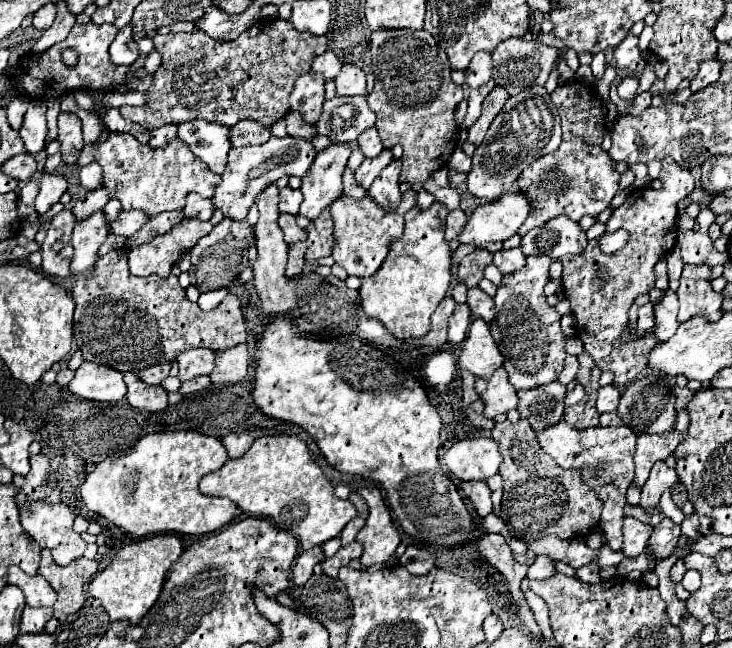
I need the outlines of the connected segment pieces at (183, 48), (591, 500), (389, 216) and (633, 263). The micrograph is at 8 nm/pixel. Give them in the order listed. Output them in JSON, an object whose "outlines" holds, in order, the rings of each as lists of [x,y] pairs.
{"outlines":[[[[267,18],[253,24],[247,32],[243,32],[237,40],[221,42],[207,36],[203,30],[193,30],[185,34],[167,34],[155,36],[155,50],[163,56],[163,64],[155,72],[153,84],[147,92],[147,106],[121,106],[119,112],[123,118],[147,126],[163,126],[163,124],[181,124],[197,118],[217,122],[223,126],[235,126],[241,120],[253,118],[265,126],[273,126],[279,118],[289,112],[289,94],[299,74],[307,74],[311,70],[311,62],[315,56],[327,50],[325,36],[311,36],[311,32],[295,32],[289,20]]],[[[509,420],[499,422],[491,430],[491,438],[499,442],[503,464],[499,474],[503,478],[503,506],[501,518],[509,528],[511,536],[521,542],[529,542],[547,534],[557,534],[563,540],[587,536],[599,522],[601,502],[583,484],[579,472],[563,470],[547,456],[535,440],[535,430],[527,420],[511,424]]],[[[407,190],[403,194],[403,200],[395,212],[385,212],[381,210],[369,196],[363,200],[353,200],[347,196],[337,198],[331,204],[331,214],[335,220],[335,250],[333,250],[333,260],[347,270],[351,276],[367,278],[373,276],[383,260],[387,258],[389,244],[391,240],[399,238],[403,234],[403,216],[415,206],[417,192]]],[[[665,158],[661,170],[663,188],[641,188],[633,190],[629,198],[615,208],[613,216],[607,222],[607,232],[627,230],[627,244],[613,252],[605,254],[599,248],[597,240],[589,240],[585,252],[577,256],[563,256],[559,262],[563,264],[563,290],[571,302],[573,316],[577,320],[577,336],[583,340],[585,352],[589,352],[595,364],[601,370],[611,370],[615,374],[613,384],[623,388],[633,382],[643,368],[647,368],[647,352],[659,344],[657,336],[645,336],[641,340],[619,340],[623,330],[629,324],[629,308],[641,294],[649,294],[655,288],[655,272],[653,266],[667,256],[675,242],[677,232],[677,202],[689,196],[695,188],[693,176],[689,170],[683,170],[675,160]]]]}

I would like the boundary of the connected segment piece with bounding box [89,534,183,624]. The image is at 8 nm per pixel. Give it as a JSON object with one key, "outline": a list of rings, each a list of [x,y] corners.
{"outline":[[[157,534],[131,542],[123,546],[117,552],[117,556],[111,560],[111,564],[91,580],[89,594],[101,600],[103,608],[107,610],[113,622],[127,618],[131,624],[138,624],[149,612],[149,608],[155,604],[163,588],[165,574],[171,568],[171,564],[181,556],[181,552],[183,546],[179,538],[173,534]]]}

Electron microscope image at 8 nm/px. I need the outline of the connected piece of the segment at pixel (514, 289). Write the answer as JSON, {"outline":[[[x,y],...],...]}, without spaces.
{"outline":[[[527,256],[527,264],[503,276],[501,286],[495,294],[495,320],[491,322],[491,336],[495,338],[501,354],[505,356],[503,368],[509,374],[511,386],[517,390],[535,388],[559,378],[565,362],[565,336],[559,328],[561,316],[553,306],[547,304],[543,294],[543,286],[549,280],[549,264],[547,256]]]}

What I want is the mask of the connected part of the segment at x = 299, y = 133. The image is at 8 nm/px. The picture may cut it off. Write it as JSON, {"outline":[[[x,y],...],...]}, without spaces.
{"outline":[[[289,112],[289,114],[285,116],[285,120],[287,120],[287,134],[289,134],[289,136],[309,138],[309,140],[311,140],[311,138],[317,134],[315,126],[313,126],[313,124],[307,124],[307,122],[303,120],[303,116],[299,116],[299,114],[295,114],[295,112]]]}

